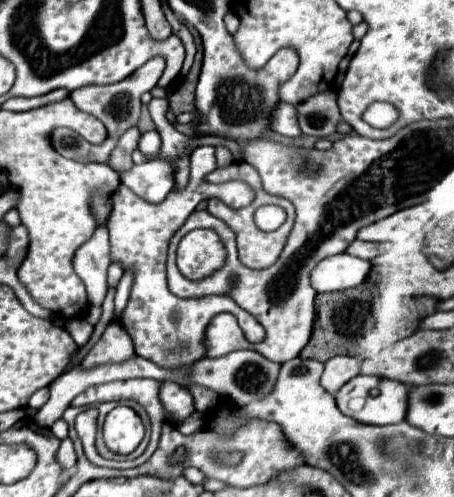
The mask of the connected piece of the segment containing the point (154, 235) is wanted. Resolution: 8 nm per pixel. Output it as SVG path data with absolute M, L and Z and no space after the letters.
M199 146L191 154L191 178L189 178L189 184L187 184L187 188L183 192L177 192L177 190L169 192L169 196L161 204L145 204L139 196L129 192L129 188L125 188L123 184L113 194L113 212L111 212L111 218L109 218L109 224L107 224L109 238L111 238L111 260L121 260L123 268L137 268L137 276L133 280L131 296L129 296L129 302L127 302L125 310L121 312L119 322L125 328L125 332L133 338L135 354L153 360L155 364L161 364L165 368L177 368L177 364L193 364L193 362L197 362L197 358L205 356L205 348L203 348L205 328L207 328L209 320L219 312L235 314L238 324L249 342L261 342L265 338L265 332L263 332L261 324L257 324L257 320L253 320L253 316L249 312L245 312L243 308L239 308L229 296L205 296L205 298L183 300L183 298L173 296L169 292L169 288L167 288L165 256L167 256L169 240L171 240L173 232L177 232L177 228L181 228L185 218L195 210L195 206L201 200L219 198L219 200L226 202L228 206L239 209L249 205L253 201L253 196L255 196L253 190L243 182L236 181L236 185L209 184L209 182L205 182L205 174L213 172L215 168L217 168L217 164L215 164L215 148L213 146Z

